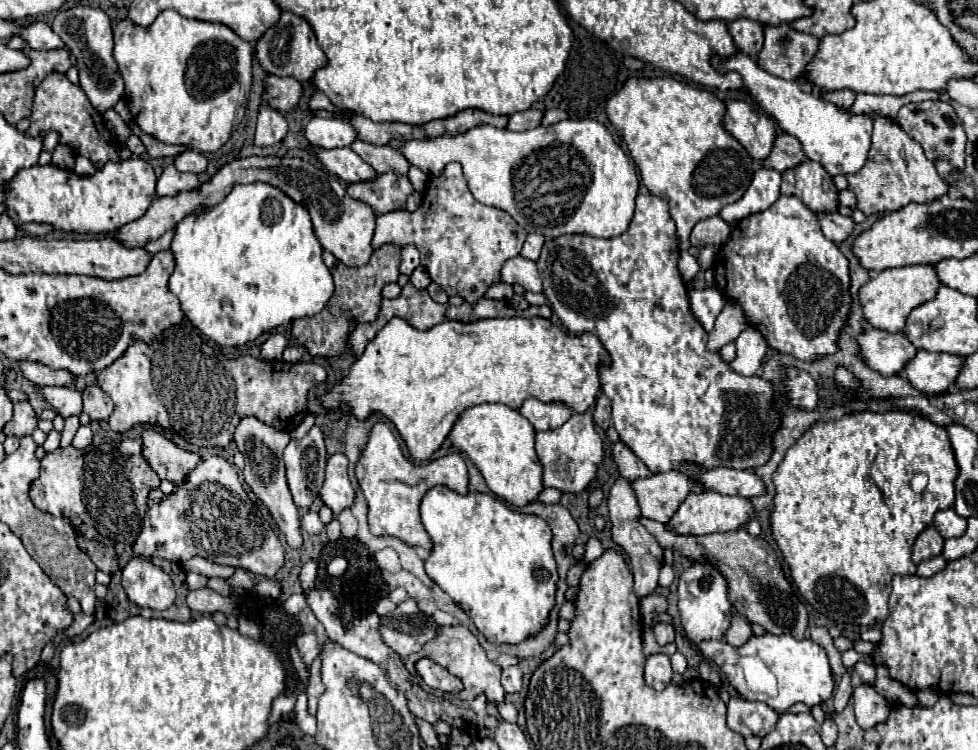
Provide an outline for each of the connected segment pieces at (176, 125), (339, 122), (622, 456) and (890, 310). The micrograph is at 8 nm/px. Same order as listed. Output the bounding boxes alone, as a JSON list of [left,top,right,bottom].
[[114,9,254,151],[304,117,356,149],[614,441,652,481],[860,265,942,333]]

